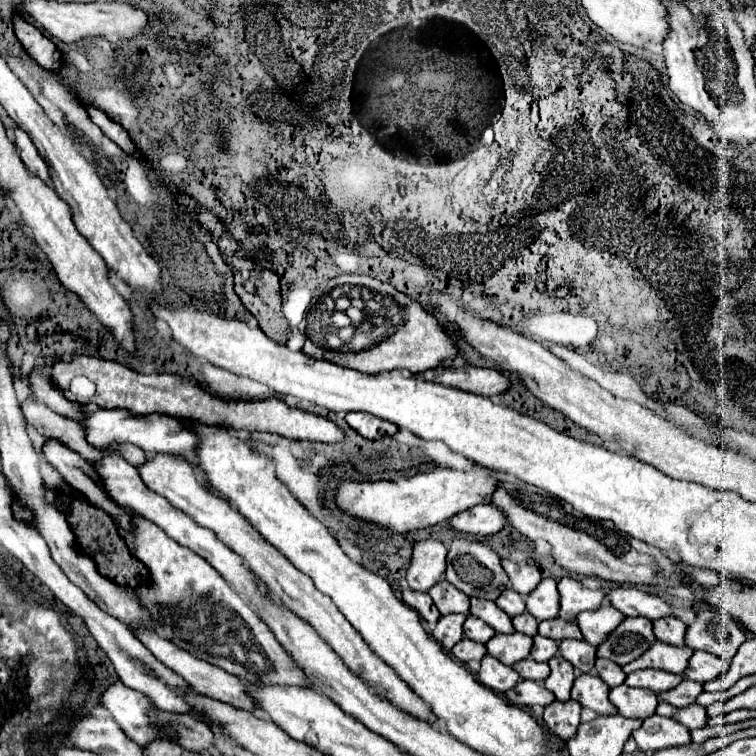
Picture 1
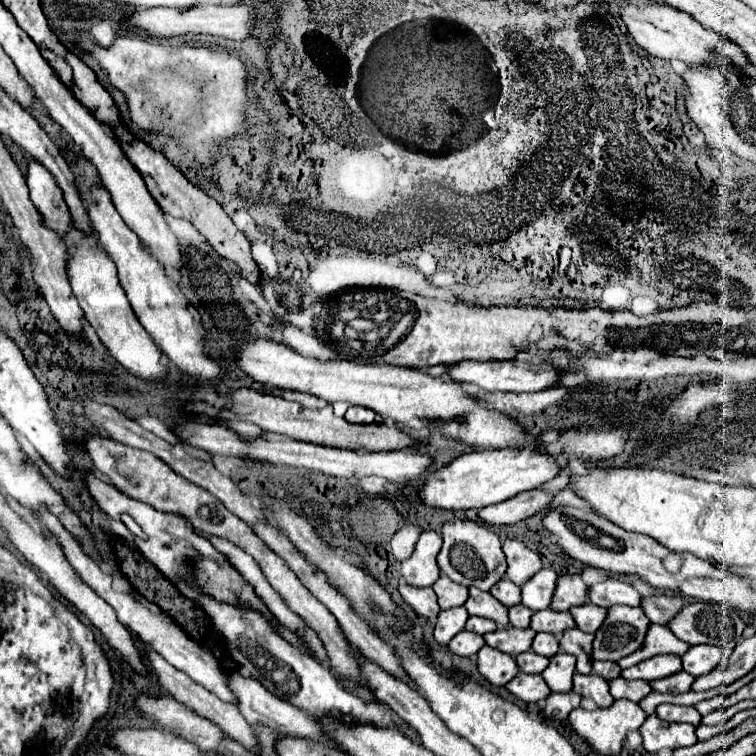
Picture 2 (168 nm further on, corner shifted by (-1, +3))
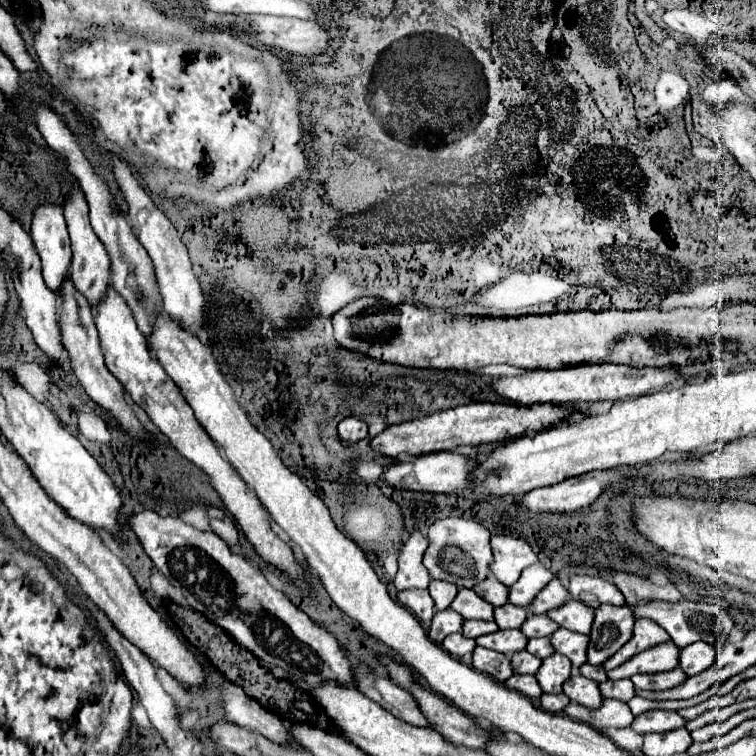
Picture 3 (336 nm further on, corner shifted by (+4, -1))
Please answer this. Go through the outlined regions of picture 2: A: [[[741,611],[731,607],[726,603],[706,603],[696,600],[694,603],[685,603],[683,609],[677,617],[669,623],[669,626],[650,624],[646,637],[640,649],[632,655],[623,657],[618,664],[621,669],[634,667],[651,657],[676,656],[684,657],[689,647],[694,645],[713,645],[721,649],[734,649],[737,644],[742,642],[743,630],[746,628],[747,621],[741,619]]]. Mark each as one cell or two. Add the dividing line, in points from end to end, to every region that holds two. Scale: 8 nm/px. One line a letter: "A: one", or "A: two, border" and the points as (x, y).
A: two, border (668, 626), (678, 638), (685, 640), (691, 645)

